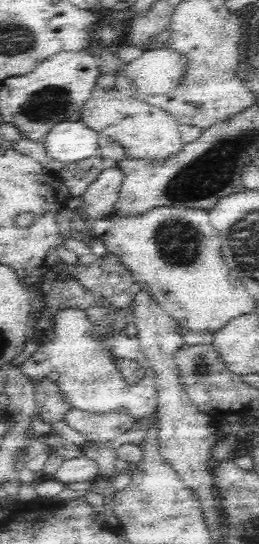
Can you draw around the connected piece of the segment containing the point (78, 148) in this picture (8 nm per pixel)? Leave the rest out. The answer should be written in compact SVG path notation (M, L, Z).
M80 119L62 121L53 125L42 143L49 157L68 165L95 156L100 142L98 135Z

